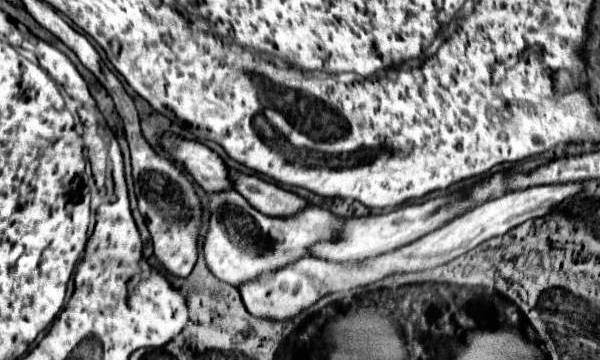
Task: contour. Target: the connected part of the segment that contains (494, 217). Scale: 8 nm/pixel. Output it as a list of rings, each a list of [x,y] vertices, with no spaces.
[[[569,182],[569,184],[551,184],[551,186],[533,186],[525,190],[513,190],[507,192],[503,198],[487,200],[485,204],[477,204],[477,208],[471,208],[469,212],[463,212],[457,216],[457,220],[449,220],[449,224],[429,232],[429,236],[421,236],[421,240],[415,240],[413,244],[405,244],[393,252],[375,256],[373,260],[361,260],[353,264],[337,264],[329,260],[321,260],[315,256],[301,258],[273,274],[259,276],[257,280],[251,280],[249,284],[241,286],[241,298],[249,314],[255,318],[265,320],[291,320],[297,314],[301,314],[305,308],[313,306],[323,296],[329,296],[333,292],[345,292],[351,288],[367,286],[373,282],[379,282],[387,276],[395,274],[409,274],[409,272],[425,272],[435,266],[447,264],[455,260],[457,256],[473,250],[481,242],[487,242],[495,236],[503,236],[511,228],[523,224],[525,220],[543,218],[549,212],[553,212],[563,200],[579,194],[583,190],[583,184]]]

